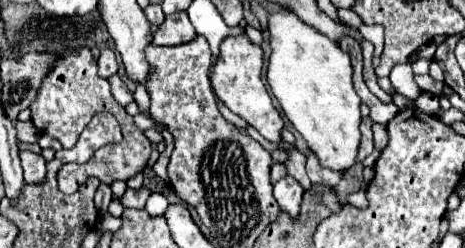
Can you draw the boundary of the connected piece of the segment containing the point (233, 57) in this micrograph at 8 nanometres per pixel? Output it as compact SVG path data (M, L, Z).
M237 35L237 37L227 37L221 43L221 53L219 61L213 69L213 89L223 99L223 103L237 113L241 119L245 119L251 127L255 127L267 141L271 143L281 143L281 129L283 129L283 119L279 111L273 107L271 95L267 93L263 79L261 79L261 69L263 69L263 49L259 45L253 45L247 35Z

